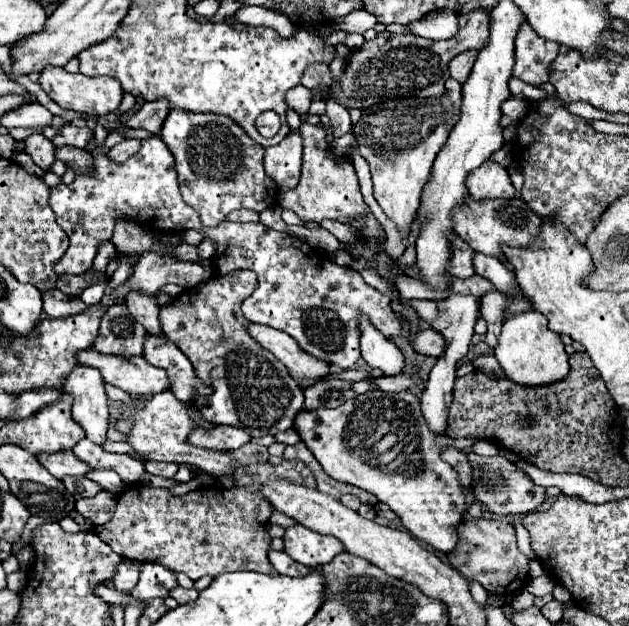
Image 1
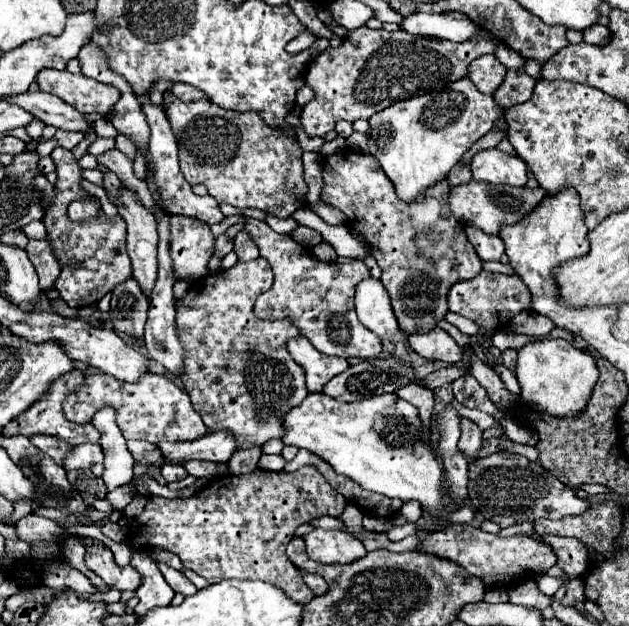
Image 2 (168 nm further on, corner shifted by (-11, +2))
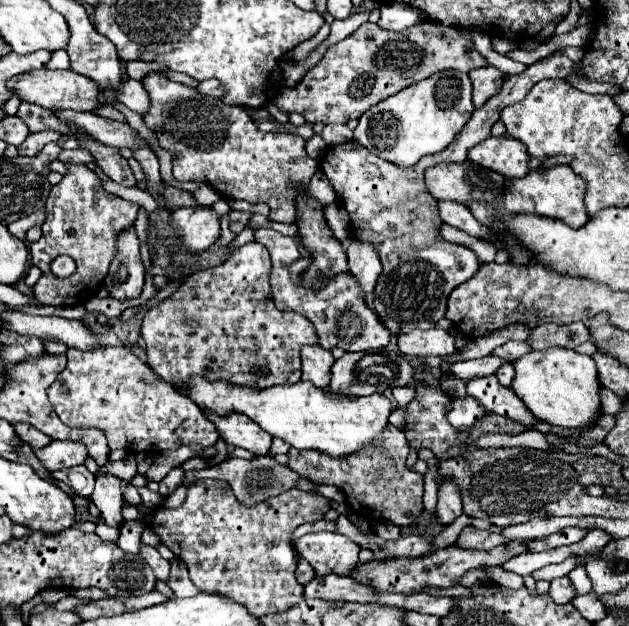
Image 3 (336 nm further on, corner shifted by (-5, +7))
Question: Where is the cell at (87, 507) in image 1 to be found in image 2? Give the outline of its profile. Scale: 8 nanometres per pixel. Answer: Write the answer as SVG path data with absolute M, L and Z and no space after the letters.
M131 485L119 487L119 489L113 491L113 493L107 493L107 499L113 503L113 507L115 507L117 511L123 511L123 507L129 505L133 497L135 497L135 489L133 489Z

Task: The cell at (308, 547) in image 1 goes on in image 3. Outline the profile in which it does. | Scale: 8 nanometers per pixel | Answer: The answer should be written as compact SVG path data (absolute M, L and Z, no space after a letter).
M313 532L305 534L295 544L301 558L305 558L317 572L317 576L335 572L349 574L359 562L359 544L339 532Z

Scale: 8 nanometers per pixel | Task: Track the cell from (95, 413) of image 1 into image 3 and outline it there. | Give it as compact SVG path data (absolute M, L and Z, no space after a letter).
M97 474L91 500L101 510L101 520L107 526L115 526L115 528L121 526L121 522L123 522L123 516L121 516L121 508L123 508L121 478L117 478L113 474Z

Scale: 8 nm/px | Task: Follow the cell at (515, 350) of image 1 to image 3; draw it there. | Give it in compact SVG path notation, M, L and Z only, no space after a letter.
M553 346L547 350L531 350L529 354L517 358L513 366L515 378L511 388L537 420L563 428L581 428L599 412L601 386L597 380L597 366L591 356L579 354L573 348Z

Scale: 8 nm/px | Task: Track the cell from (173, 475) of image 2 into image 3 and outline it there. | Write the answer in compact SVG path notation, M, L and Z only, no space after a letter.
M173 468L161 482L159 482L159 494L163 494L163 496L167 496L167 494L171 494L179 484L181 484L181 480L183 480L183 470L181 468Z

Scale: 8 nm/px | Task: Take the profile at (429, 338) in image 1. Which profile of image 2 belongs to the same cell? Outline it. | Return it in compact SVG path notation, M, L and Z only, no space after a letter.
M439 327L433 329L431 333L411 335L409 345L425 359L433 359L433 361L437 359L449 365L457 365L463 361L463 349L459 349L455 339Z

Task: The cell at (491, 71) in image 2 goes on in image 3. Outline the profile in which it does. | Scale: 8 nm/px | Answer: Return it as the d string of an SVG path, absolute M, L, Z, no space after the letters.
M491 64L469 72L469 78L473 82L473 102L477 108L481 108L481 104L485 104L485 100L495 96L503 84L503 72L499 72Z

